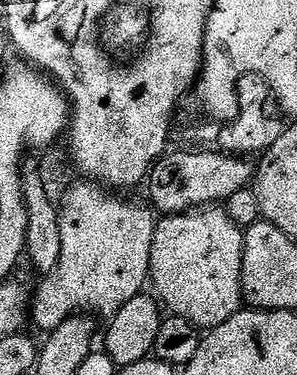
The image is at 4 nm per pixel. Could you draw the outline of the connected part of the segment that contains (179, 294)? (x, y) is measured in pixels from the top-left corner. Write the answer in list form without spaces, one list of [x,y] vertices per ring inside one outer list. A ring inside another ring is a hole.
[[[205,208],[185,214],[166,215],[157,224],[155,240],[152,241],[150,281],[156,297],[170,313],[187,319],[198,329],[210,331],[226,323],[243,306],[242,252],[244,231],[231,220],[221,208]]]

